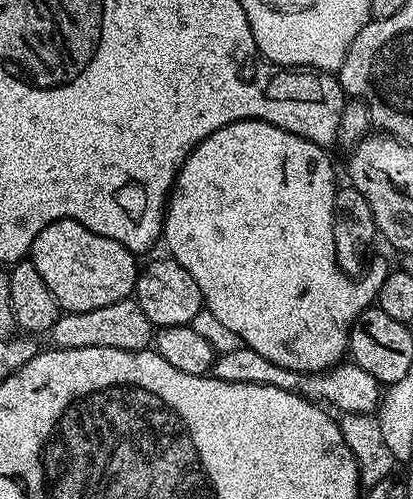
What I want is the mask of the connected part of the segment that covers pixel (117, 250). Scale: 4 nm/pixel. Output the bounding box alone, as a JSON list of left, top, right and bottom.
[28,219,138,313]

